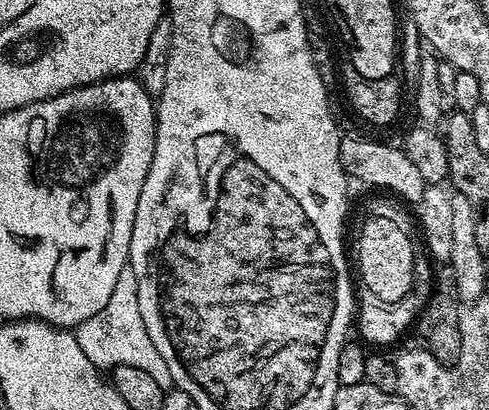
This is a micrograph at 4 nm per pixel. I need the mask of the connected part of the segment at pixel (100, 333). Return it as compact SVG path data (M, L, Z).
M129 268L120 272L120 280L116 280L116 288L112 288L108 304L104 304L104 308L100 308L92 320L84 320L84 324L76 327L76 337L79 348L93 366L144 368L144 372L148 372L148 376L152 376L152 380L164 388L171 385L168 364L164 364L160 352L156 352L156 344L152 344L152 336L148 336L144 328L144 316L140 316L138 303L138 277Z

